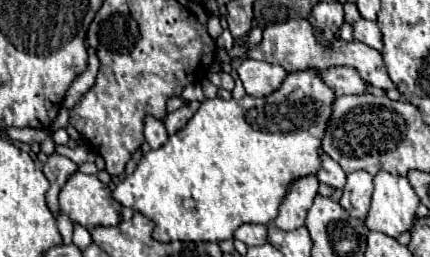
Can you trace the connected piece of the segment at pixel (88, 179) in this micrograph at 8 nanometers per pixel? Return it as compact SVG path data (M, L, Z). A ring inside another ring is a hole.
M76 171L62 187L60 211L86 229L120 223L120 205L112 199L112 191L96 175L80 171Z

